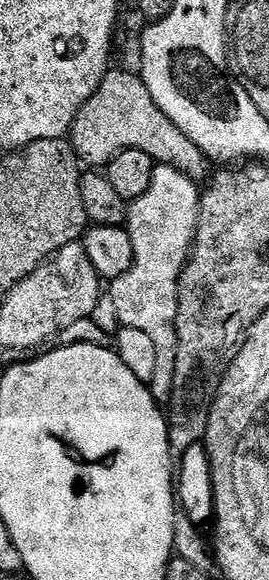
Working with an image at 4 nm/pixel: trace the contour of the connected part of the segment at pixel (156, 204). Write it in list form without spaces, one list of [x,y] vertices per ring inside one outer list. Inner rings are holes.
[[[157,165],[153,168],[151,189],[127,207],[127,230],[135,245],[135,261],[123,277],[112,280],[107,295],[113,299],[121,327],[134,327],[151,336],[155,344],[155,377],[147,384],[158,404],[168,404],[173,392],[177,356],[177,294],[181,271],[197,238],[202,192],[198,184],[179,169]]]

